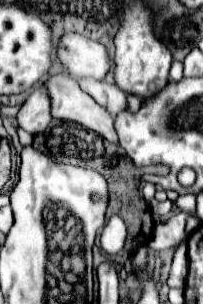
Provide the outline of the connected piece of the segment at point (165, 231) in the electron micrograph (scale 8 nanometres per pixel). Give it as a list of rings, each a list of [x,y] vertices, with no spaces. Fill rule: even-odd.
[[[183,212],[171,216],[167,222],[157,224],[153,230],[153,238],[149,242],[149,246],[153,250],[163,250],[163,248],[179,248],[179,244],[183,244],[187,240],[185,234],[185,220],[187,216]]]

